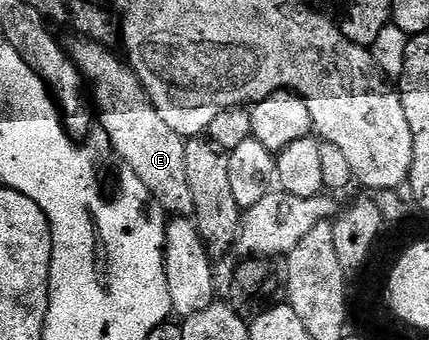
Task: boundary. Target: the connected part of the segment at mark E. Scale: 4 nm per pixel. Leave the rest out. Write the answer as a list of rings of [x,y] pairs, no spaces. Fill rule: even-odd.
[[[77,37],[68,42],[67,52],[81,72],[84,84],[93,88],[91,101],[95,106],[99,129],[101,125],[110,147],[121,156],[124,168],[143,179],[143,187],[151,191],[153,198],[165,208],[166,214],[189,217],[193,213],[193,203],[184,159],[186,138],[167,127],[163,115],[155,111],[135,71],[120,56],[117,58],[112,48],[88,41],[86,37]]]

